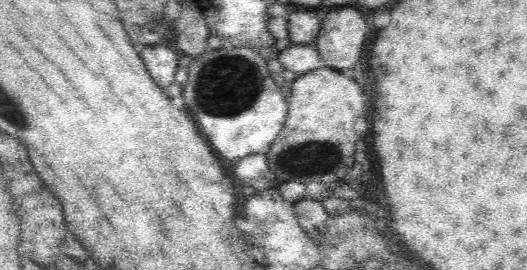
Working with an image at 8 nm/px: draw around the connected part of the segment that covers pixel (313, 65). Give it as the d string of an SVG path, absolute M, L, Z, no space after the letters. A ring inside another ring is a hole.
M290 42L284 50L279 51L277 60L282 64L285 71L289 70L299 75L326 66L315 43L294 44Z

